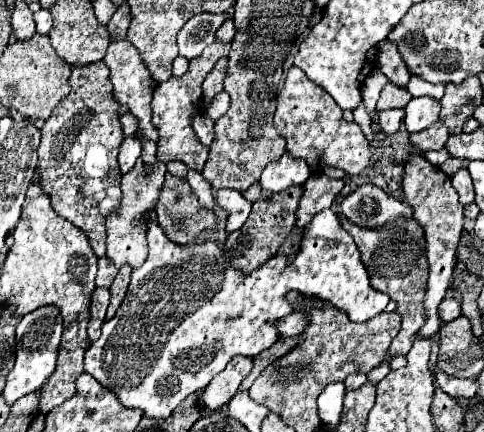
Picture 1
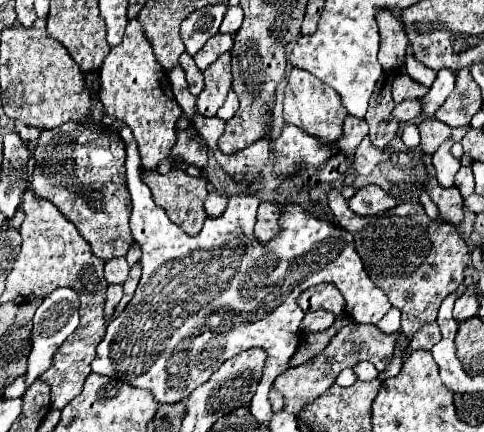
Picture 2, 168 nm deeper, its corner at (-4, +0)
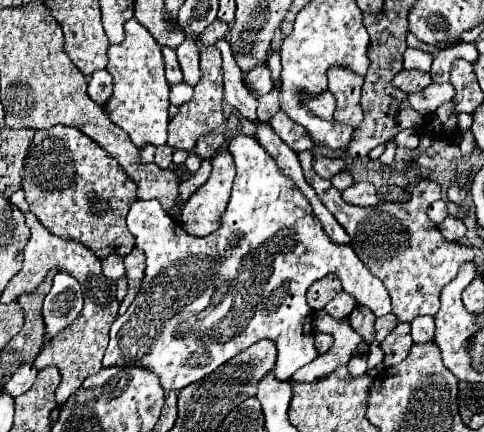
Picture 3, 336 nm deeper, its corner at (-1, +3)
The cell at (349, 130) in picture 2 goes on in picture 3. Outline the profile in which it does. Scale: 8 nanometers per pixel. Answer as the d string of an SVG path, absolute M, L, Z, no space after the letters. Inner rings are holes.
M330 68L328 70L328 90L336 96L336 112L334 120L358 128L362 122L360 104L363 77L356 76L346 68Z

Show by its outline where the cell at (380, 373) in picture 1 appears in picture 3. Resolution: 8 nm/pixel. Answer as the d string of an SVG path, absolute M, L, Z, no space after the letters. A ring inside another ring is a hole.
M398 324L388 336L386 340L380 344L380 348L384 350L384 364L390 366L398 366L410 352L412 346L412 338L410 338L410 324Z

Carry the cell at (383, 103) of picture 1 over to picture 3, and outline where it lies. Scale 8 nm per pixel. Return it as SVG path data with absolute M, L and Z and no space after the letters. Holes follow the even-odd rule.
M402 70L394 76L392 84L400 90L404 90L406 94L412 94L412 92L420 92L424 90L426 86L432 84L432 78L428 72L420 72L420 70Z

